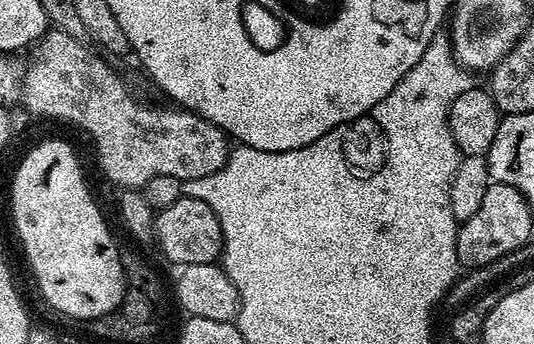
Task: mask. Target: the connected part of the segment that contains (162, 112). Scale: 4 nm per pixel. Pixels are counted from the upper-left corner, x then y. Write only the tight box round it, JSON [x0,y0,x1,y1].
[23,30,231,190]

